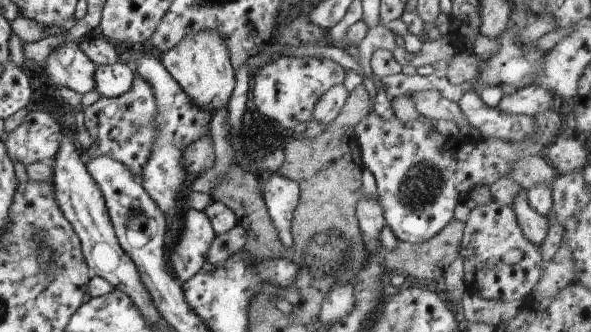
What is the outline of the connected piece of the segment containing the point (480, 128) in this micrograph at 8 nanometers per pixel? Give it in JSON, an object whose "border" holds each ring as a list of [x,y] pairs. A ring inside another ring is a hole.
{"border":[[[466,91],[457,101],[468,124],[482,137],[498,137],[515,141],[534,130],[533,116],[507,115],[484,104],[476,91]]]}

